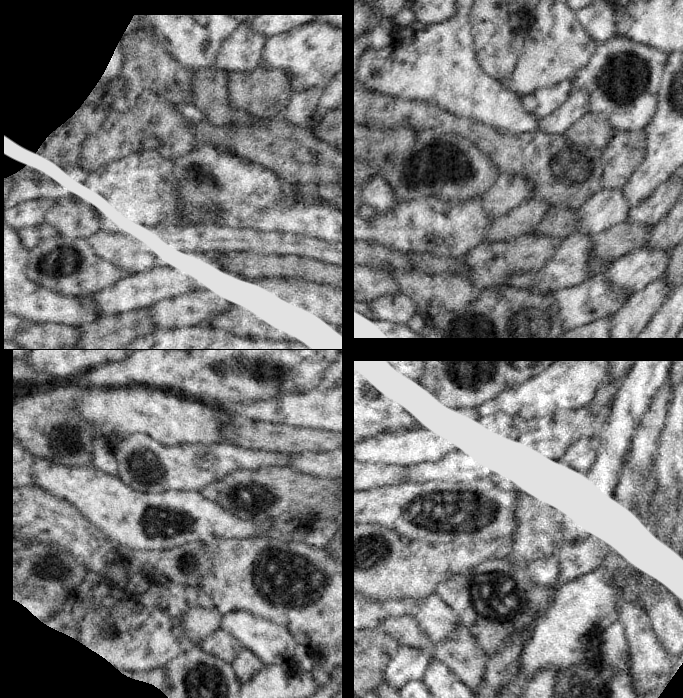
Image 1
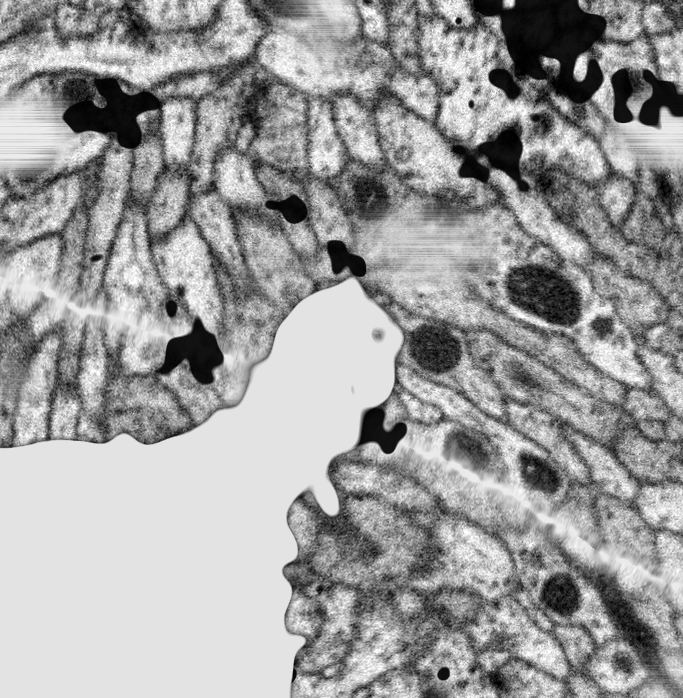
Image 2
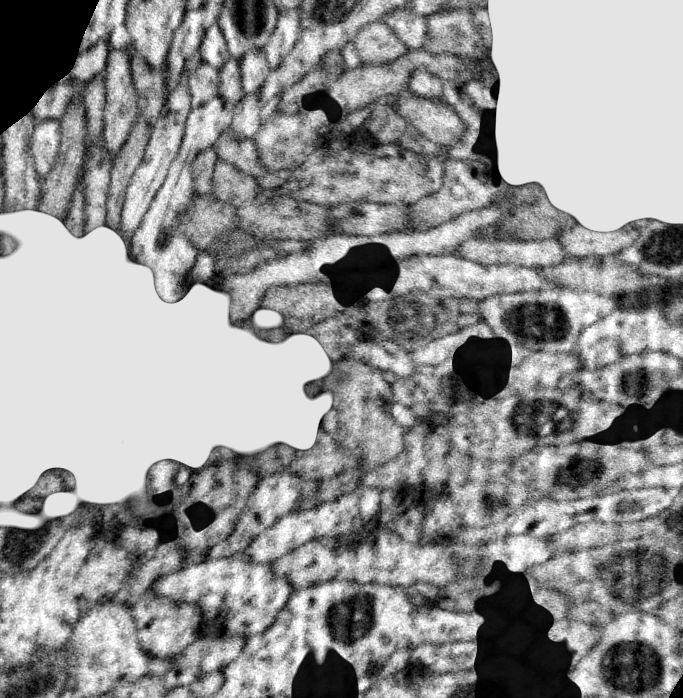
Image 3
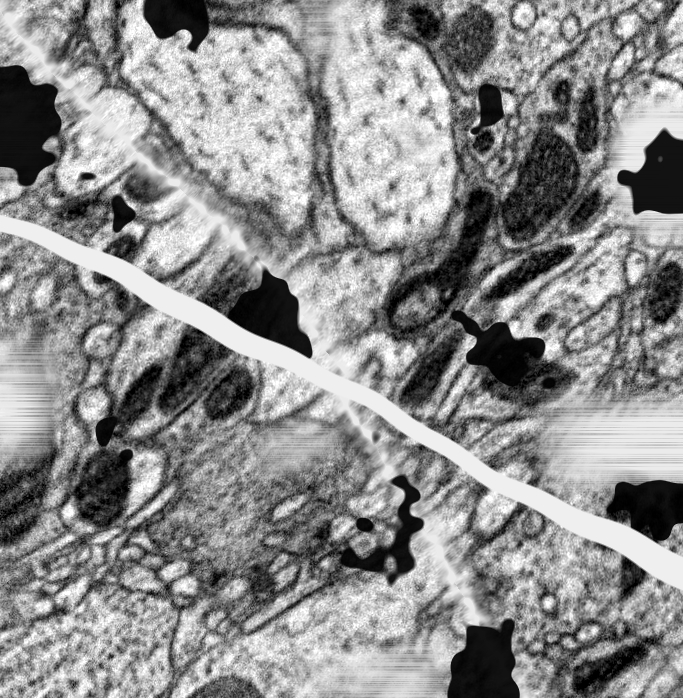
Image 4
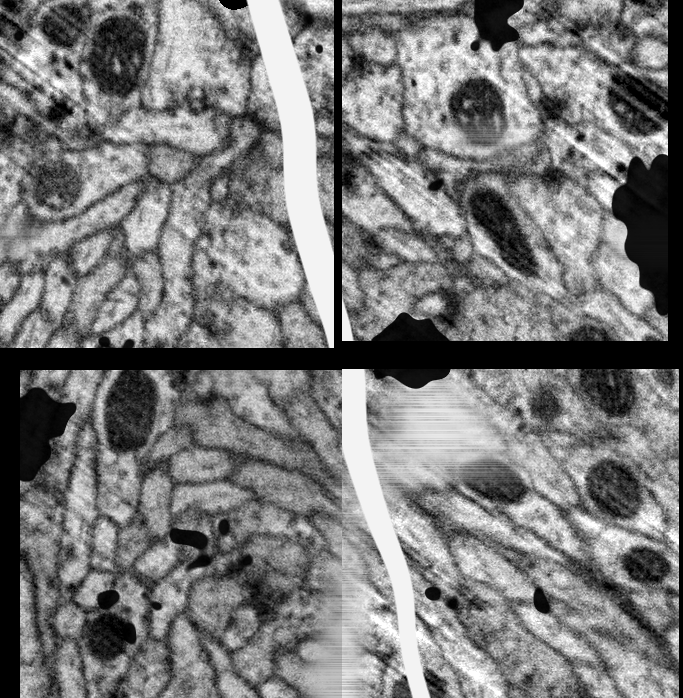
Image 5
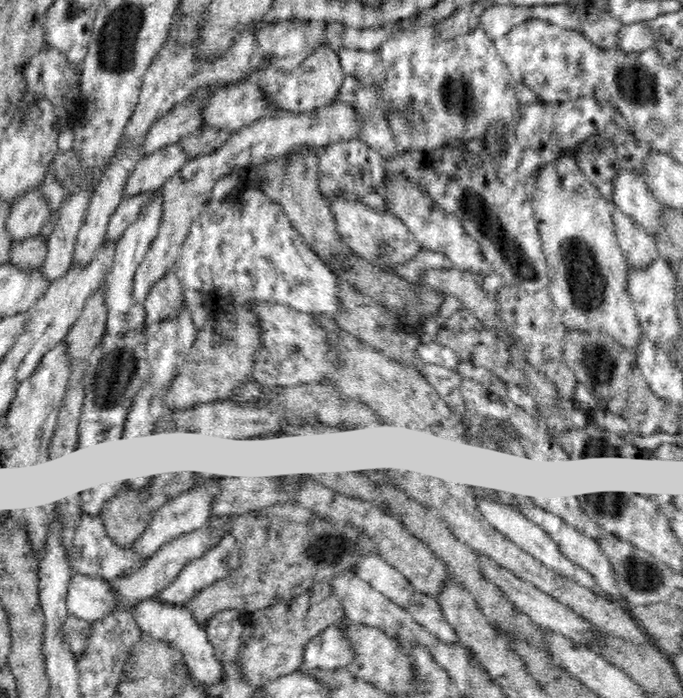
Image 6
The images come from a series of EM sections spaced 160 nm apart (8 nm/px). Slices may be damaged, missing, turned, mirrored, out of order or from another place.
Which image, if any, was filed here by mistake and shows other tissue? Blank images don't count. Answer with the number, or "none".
4

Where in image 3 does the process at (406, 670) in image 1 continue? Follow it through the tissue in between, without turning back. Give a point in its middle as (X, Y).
(158, 241)

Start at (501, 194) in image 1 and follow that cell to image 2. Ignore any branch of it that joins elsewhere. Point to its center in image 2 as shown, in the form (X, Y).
(331, 223)

